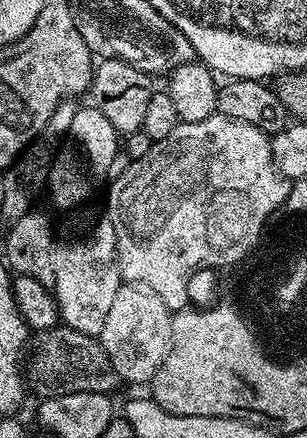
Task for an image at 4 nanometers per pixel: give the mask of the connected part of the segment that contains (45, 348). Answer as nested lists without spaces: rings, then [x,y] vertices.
[[[50,327],[47,331],[38,332],[29,347],[29,354],[25,359],[25,383],[43,399],[52,399],[58,395],[69,393],[101,393],[111,395],[114,387],[121,383],[119,374],[113,369],[109,361],[109,353],[105,353],[102,342],[96,336],[77,333],[72,327]]]

